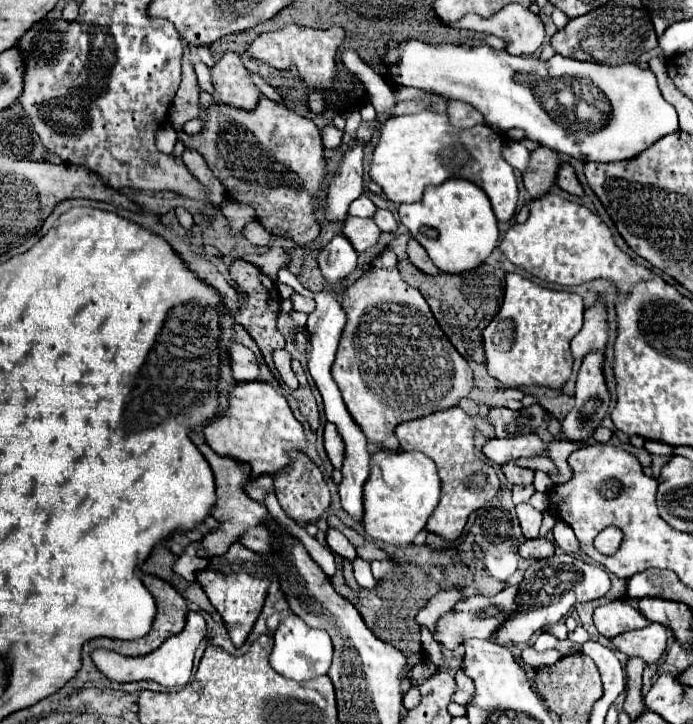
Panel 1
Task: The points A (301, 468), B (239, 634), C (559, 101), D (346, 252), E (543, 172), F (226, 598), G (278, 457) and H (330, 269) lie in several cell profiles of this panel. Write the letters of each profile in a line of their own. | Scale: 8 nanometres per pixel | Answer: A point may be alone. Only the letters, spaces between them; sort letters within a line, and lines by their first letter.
A
B F
C
D H
E
G

